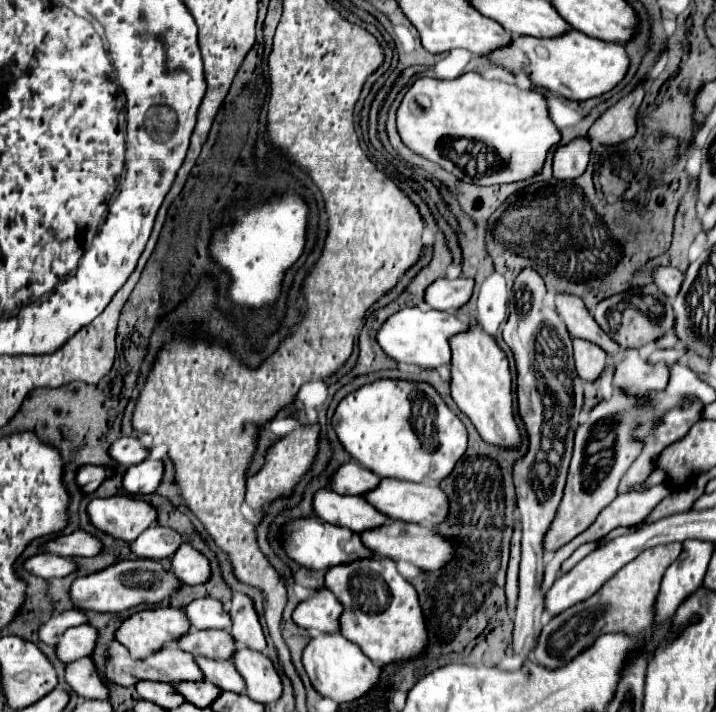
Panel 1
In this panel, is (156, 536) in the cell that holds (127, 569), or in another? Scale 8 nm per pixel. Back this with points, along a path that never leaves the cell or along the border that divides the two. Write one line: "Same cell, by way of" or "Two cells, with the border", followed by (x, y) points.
Two cells, with the border (137, 558), (161, 561), (164, 563)

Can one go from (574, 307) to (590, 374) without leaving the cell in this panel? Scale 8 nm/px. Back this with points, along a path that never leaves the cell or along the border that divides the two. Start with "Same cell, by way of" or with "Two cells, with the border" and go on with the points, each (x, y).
Two cells, with the border (572, 338), (581, 338), (597, 344), (606, 352), (607, 356)

